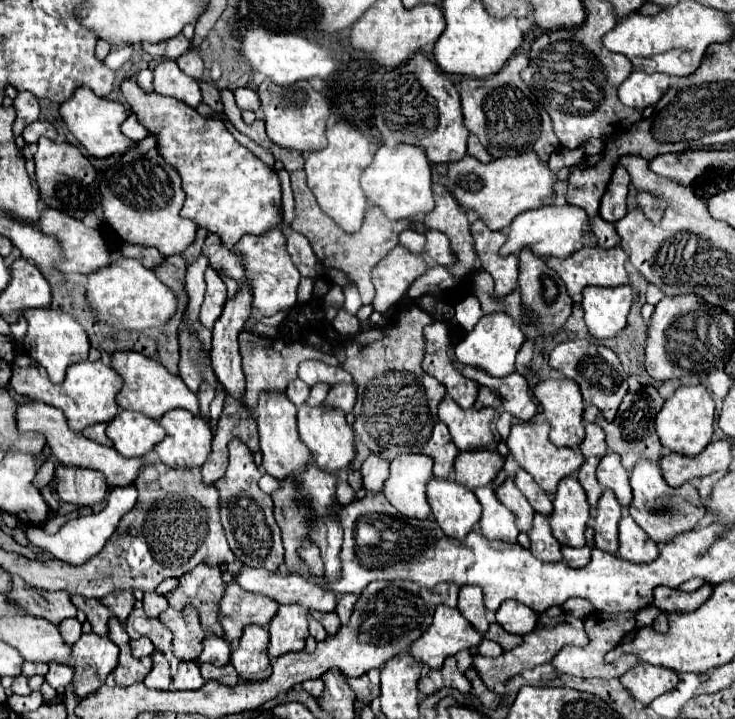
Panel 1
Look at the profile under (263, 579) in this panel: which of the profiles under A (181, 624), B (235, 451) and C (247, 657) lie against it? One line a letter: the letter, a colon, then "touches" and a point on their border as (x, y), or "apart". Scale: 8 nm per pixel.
A: apart
B: touches (262, 568)
C: apart

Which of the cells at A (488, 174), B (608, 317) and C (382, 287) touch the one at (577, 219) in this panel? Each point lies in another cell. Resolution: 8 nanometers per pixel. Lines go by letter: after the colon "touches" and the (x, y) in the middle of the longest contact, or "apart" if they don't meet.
A: touches (526, 211)
B: apart
C: apart

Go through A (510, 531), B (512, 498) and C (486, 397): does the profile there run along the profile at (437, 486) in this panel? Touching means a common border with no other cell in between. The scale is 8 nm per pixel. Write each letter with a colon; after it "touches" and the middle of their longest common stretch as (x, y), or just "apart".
A: touches (480, 504)
B: apart
C: apart

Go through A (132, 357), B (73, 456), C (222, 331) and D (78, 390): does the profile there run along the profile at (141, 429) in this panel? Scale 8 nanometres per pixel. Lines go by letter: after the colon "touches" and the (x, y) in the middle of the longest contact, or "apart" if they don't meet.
A: touches (140, 412)
B: touches (126, 456)
C: apart
D: touches (113, 416)

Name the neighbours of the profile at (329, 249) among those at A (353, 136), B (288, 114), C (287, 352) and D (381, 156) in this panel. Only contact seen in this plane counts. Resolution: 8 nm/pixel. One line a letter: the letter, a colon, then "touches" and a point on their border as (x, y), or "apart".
A: touches (324, 211)
B: touches (278, 144)
C: apart
D: touches (386, 216)

